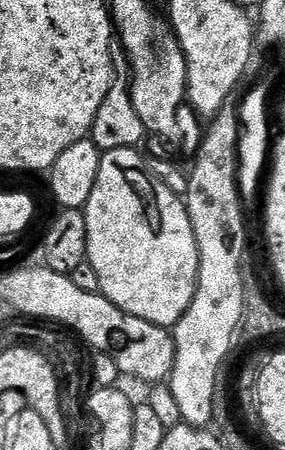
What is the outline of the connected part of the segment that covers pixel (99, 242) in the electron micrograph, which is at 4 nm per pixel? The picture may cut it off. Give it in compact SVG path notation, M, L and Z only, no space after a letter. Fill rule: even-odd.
M119 149L103 154L98 167L98 179L94 179L94 191L90 191L90 199L82 210L86 219L86 247L88 248L88 259L86 264L94 267L95 274L98 275L100 292L110 303L114 303L123 313L138 315L138 319L146 319L146 323L160 325L166 330L171 330L186 315L190 303L196 294L196 284L198 283L198 271L200 270L200 260L198 259L198 243L194 239L194 227L190 227L190 215L188 206L181 198L174 195L161 181L154 180L148 173L145 158L139 157L136 149Z

